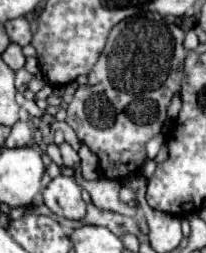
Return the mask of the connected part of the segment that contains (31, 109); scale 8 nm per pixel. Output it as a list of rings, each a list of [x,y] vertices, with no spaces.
[[[17,92],[16,101],[21,107],[27,110],[32,117],[38,117],[38,118],[42,117],[43,113],[41,112],[40,108],[37,106],[34,100],[28,100],[24,98],[22,93]]]

